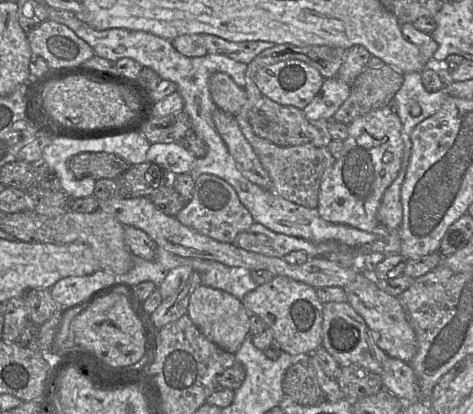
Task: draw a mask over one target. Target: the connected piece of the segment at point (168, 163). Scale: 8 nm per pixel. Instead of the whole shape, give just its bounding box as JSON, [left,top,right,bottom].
[146,142,197,174]

